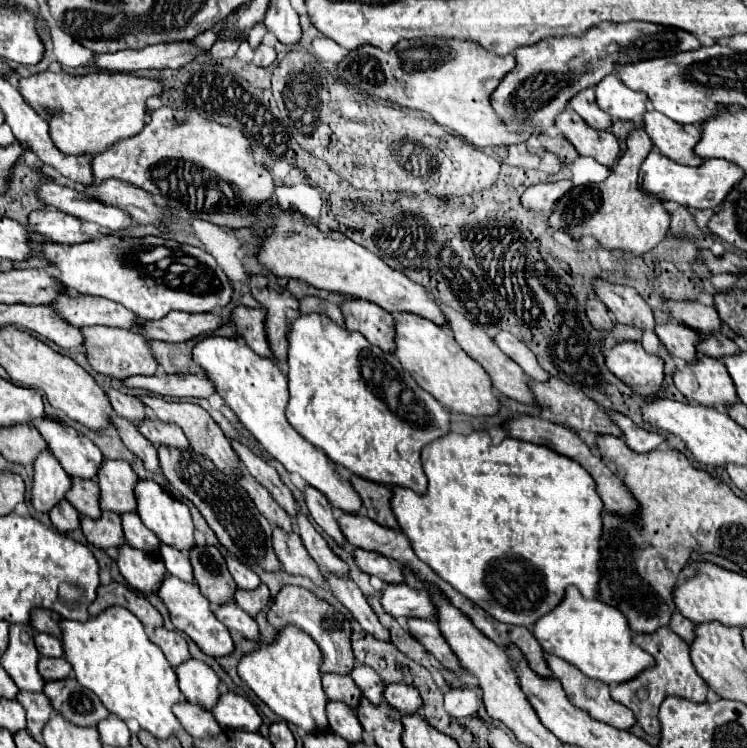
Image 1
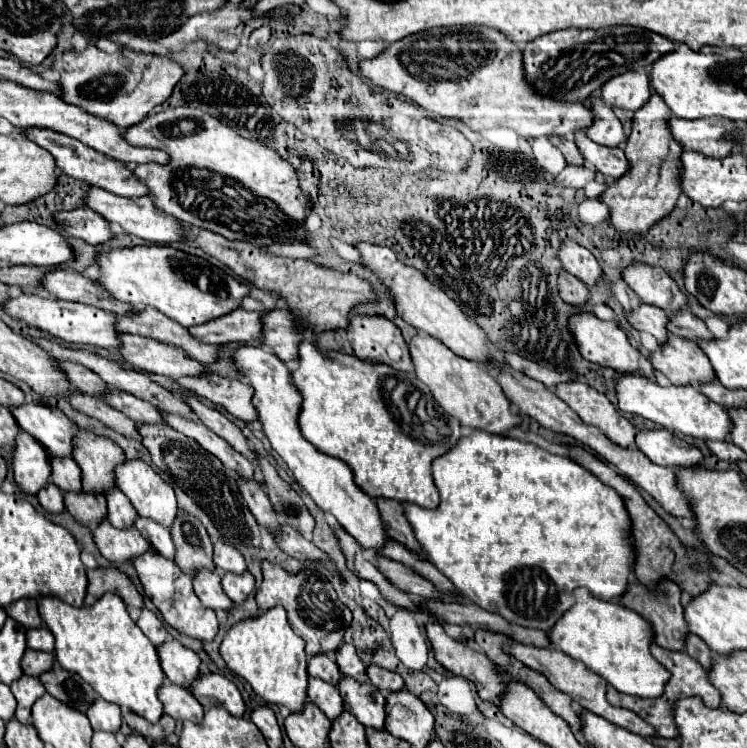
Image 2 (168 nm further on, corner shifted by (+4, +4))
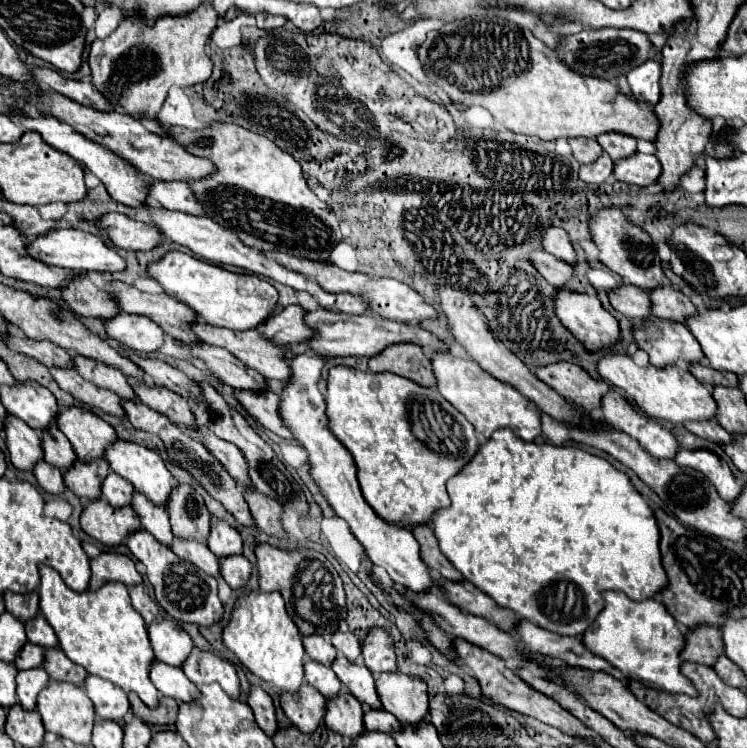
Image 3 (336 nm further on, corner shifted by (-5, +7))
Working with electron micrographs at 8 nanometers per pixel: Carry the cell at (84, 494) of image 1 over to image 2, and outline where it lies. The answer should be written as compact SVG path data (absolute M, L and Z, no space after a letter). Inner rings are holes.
M50 457L50 467L52 467L52 483L58 485L62 491L82 489L80 467L72 457Z

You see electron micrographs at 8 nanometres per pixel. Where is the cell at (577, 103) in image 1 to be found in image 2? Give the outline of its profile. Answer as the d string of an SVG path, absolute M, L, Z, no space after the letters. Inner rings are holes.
M588 97L586 103L588 107L592 107L592 113L596 115L592 127L586 129L588 139L592 139L594 143L602 143L604 147L618 147L622 141L626 141L622 123L616 119L614 111L606 103L594 97Z

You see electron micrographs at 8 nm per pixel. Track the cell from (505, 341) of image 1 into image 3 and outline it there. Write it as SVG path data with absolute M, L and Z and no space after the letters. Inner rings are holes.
M555 362L549 366L539 366L535 370L537 378L551 386L557 394L591 412L601 406L601 396L609 390L609 384L599 378L591 378L587 370L571 362Z

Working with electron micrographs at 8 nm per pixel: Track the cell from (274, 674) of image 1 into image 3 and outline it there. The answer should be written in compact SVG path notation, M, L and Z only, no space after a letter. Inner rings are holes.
M249 592L247 596L239 598L229 624L223 628L223 644L245 668L249 668L261 680L271 682L279 692L297 692L301 688L305 680L305 646L299 628L287 614L279 592Z

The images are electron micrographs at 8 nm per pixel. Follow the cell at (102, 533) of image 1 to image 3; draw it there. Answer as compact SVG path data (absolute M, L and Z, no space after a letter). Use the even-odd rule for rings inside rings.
M95 460L89 464L83 462L75 462L73 468L63 474L67 480L67 488L77 494L79 498L87 498L87 500L97 500L101 498L101 484L109 474L109 464L107 460Z

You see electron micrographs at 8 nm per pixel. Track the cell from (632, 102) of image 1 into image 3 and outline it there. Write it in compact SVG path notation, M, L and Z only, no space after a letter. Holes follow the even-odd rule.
M647 60L645 64L641 64L639 68L631 70L627 74L627 82L631 88L631 96L635 100L643 100L651 106L657 104L659 96L661 96L661 88L659 88L659 76L661 76L661 64L655 60Z

